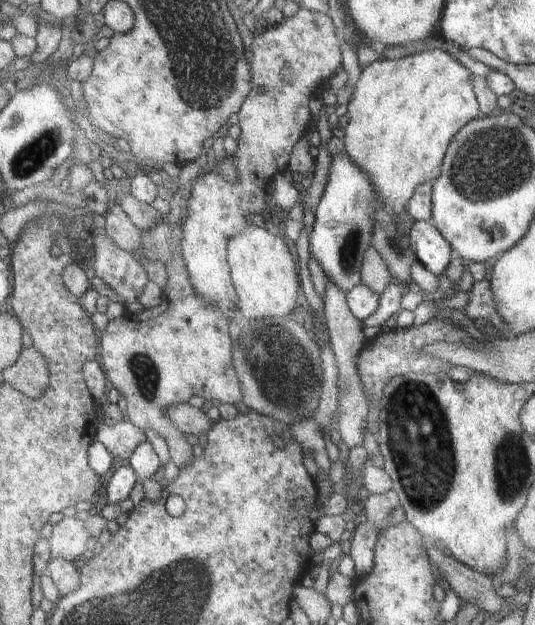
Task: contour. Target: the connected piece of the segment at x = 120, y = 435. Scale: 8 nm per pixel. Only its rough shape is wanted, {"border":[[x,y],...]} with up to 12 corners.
{"border":[[119,421],[100,423],[97,440],[113,456],[131,460],[146,432]]}

